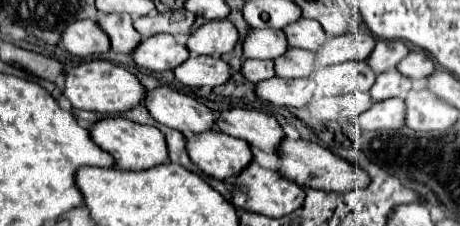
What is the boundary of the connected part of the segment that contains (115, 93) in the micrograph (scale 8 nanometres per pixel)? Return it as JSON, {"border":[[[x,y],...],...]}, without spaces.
{"border":[[[93,59],[73,69],[65,69],[61,91],[75,109],[87,109],[87,111],[99,111],[99,113],[127,111],[131,107],[141,105],[145,97],[145,89],[135,75],[131,75],[125,67],[103,59]]]}

